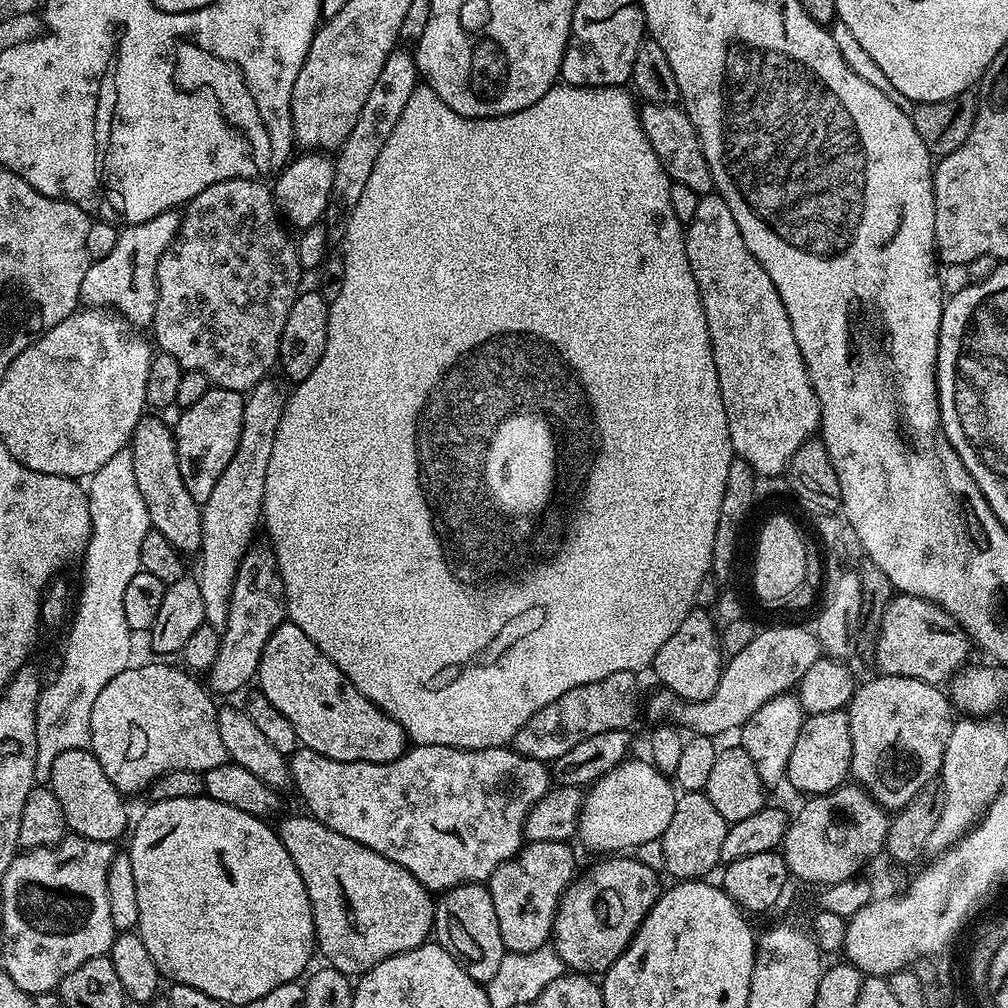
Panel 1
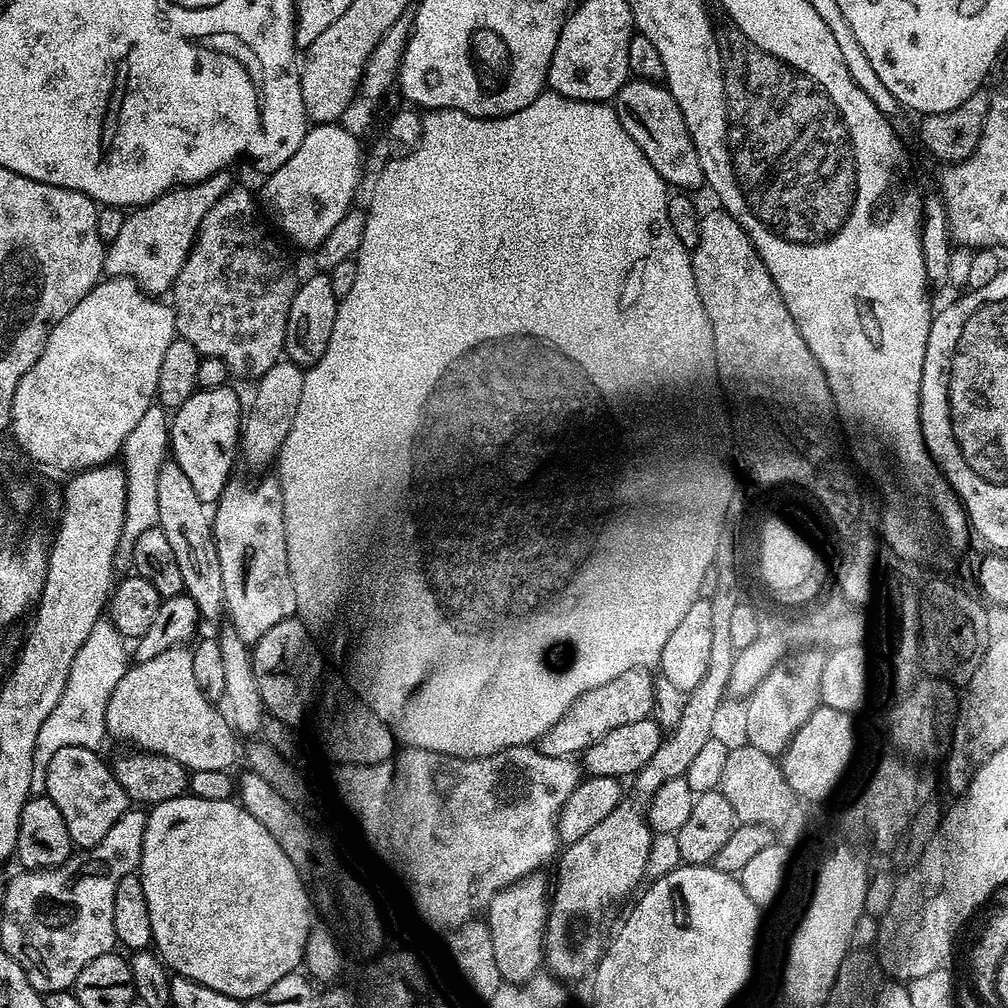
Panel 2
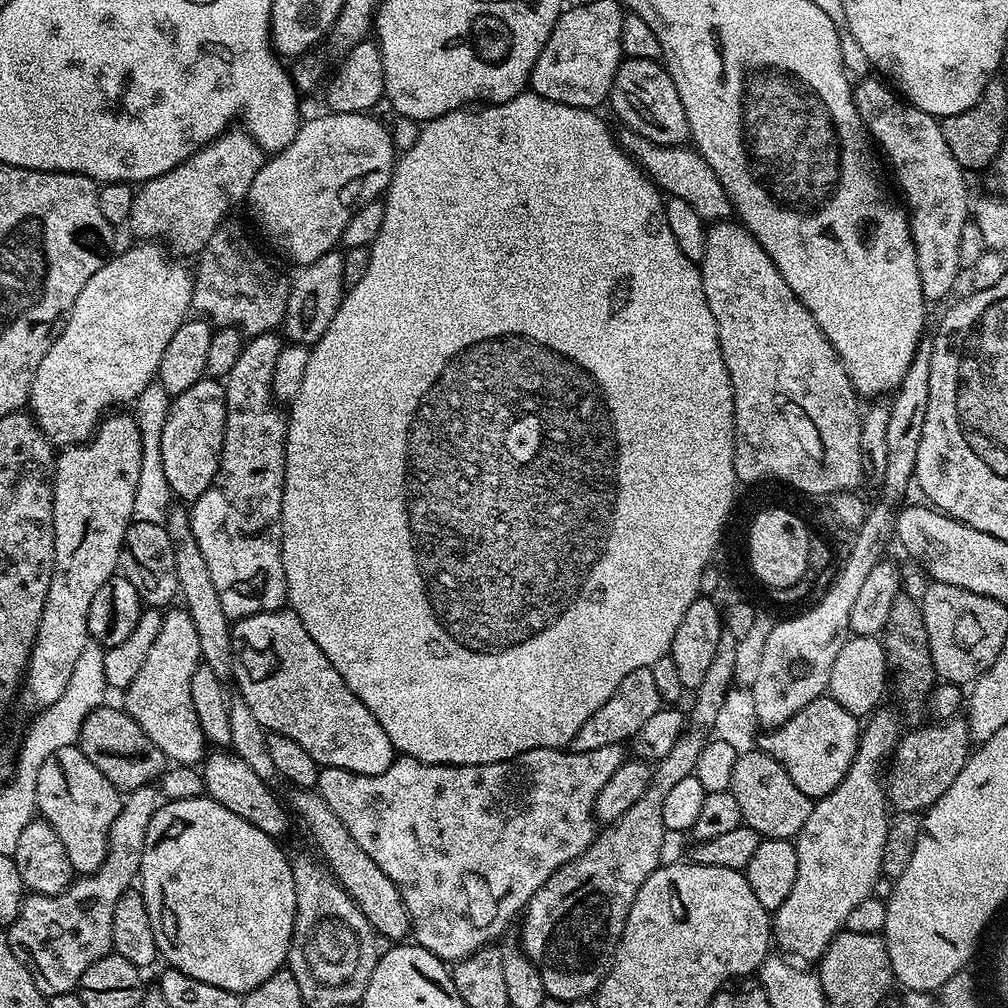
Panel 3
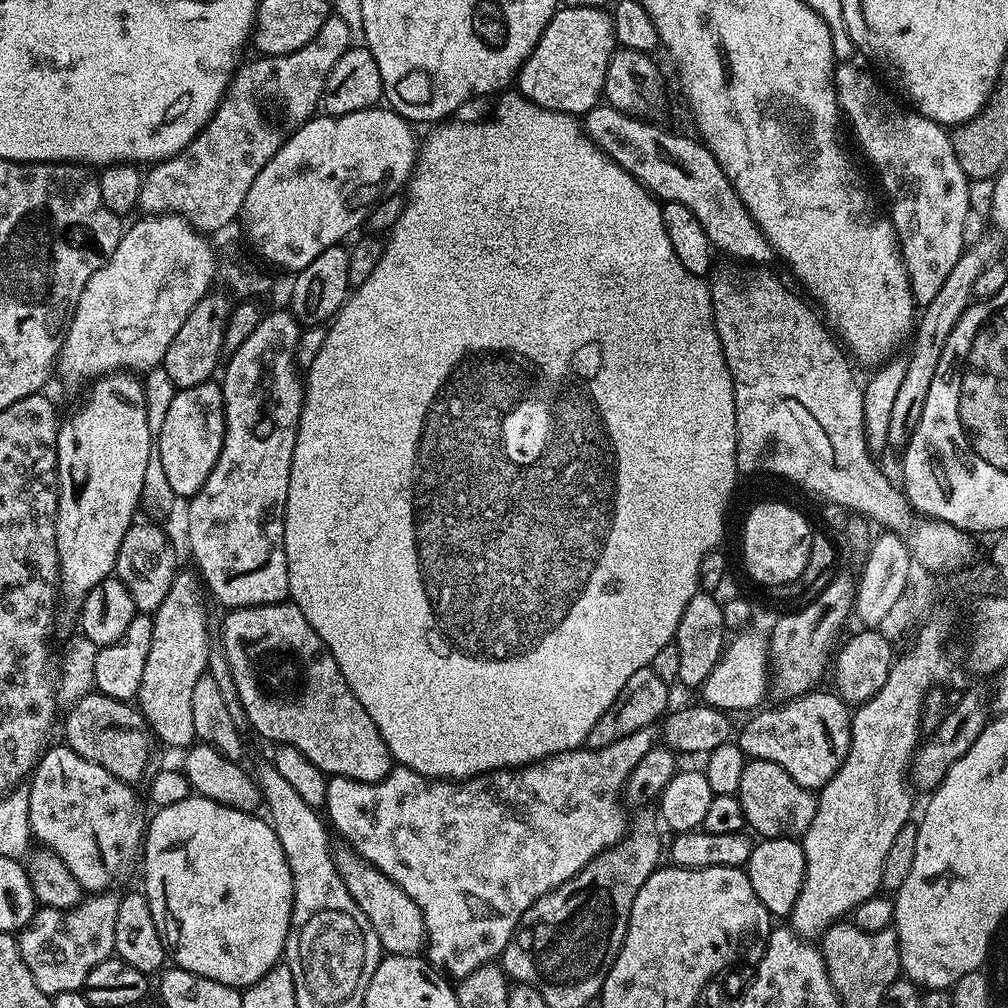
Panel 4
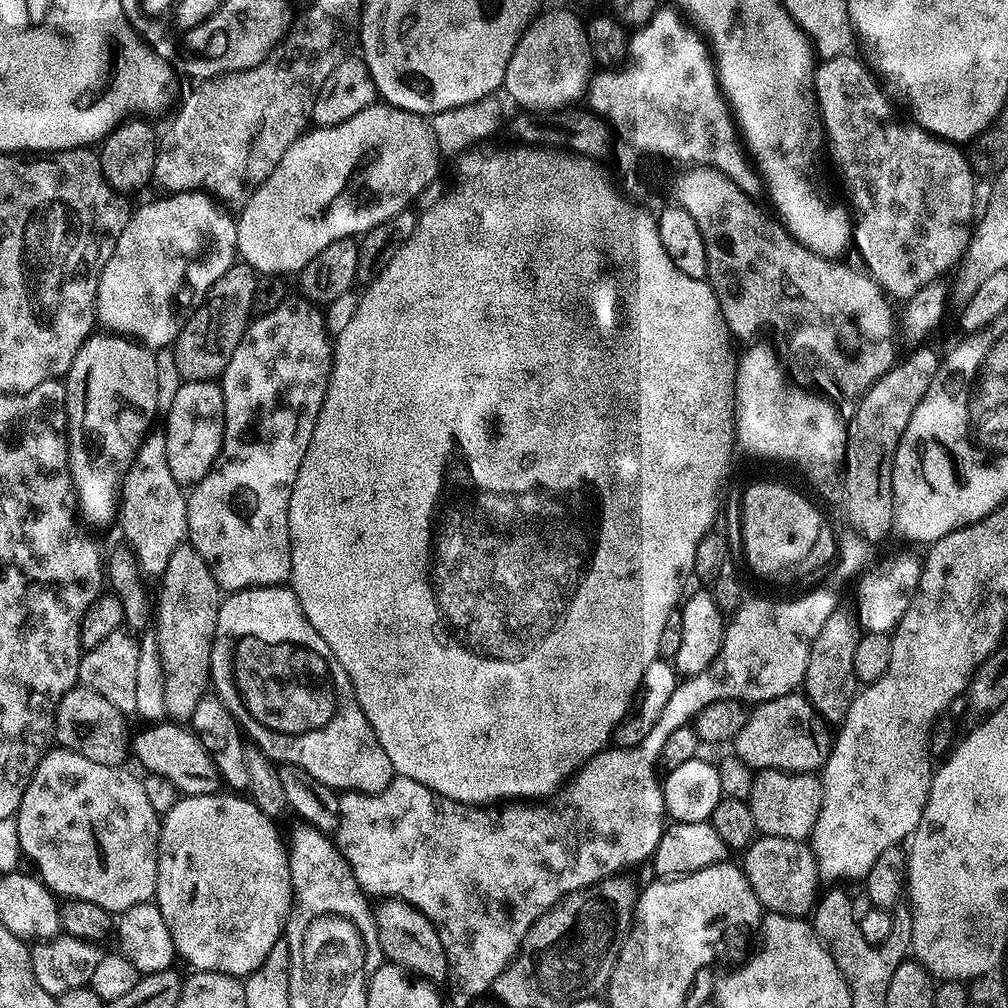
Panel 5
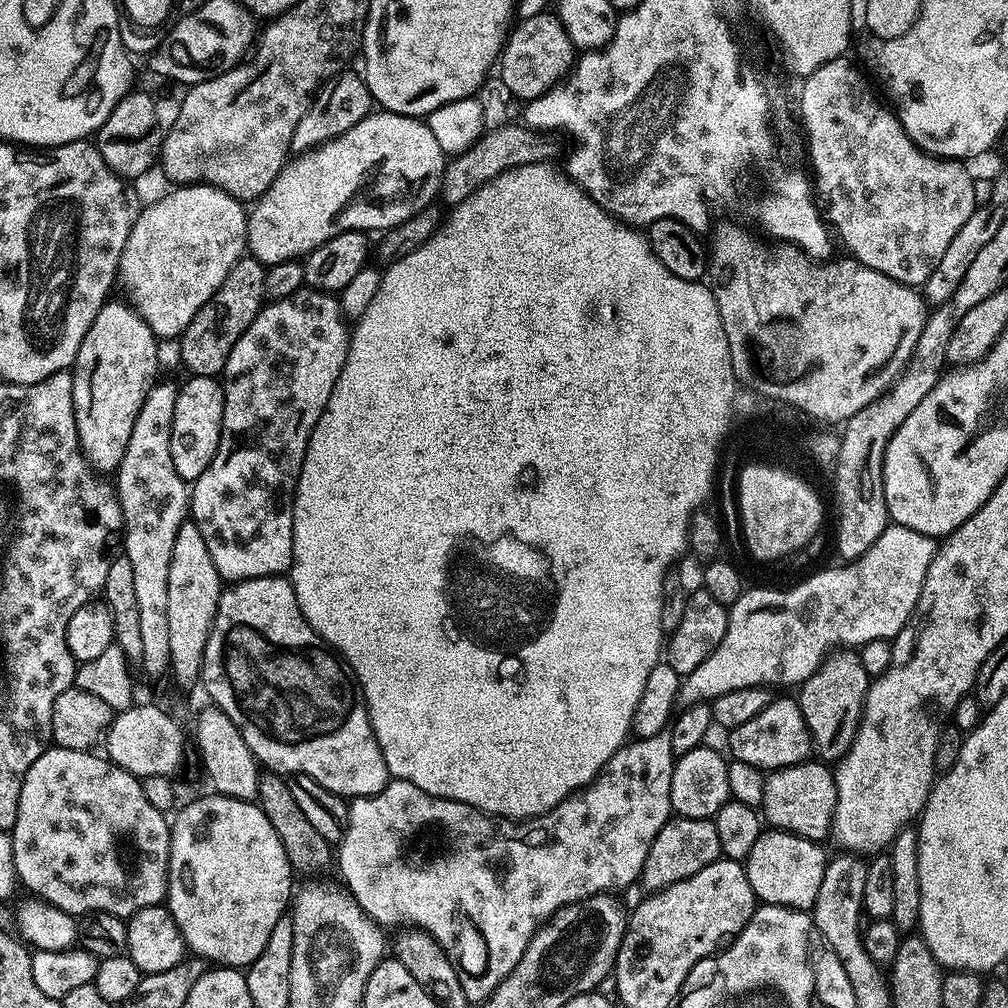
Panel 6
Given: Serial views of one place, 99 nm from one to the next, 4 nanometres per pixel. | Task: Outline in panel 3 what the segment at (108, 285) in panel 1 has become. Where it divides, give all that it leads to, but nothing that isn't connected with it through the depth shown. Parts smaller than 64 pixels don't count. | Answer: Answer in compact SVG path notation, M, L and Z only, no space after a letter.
M233 127L221 134L218 139L211 140L204 148L199 148L186 162L174 166L174 170L153 180L145 180L139 185L135 189L136 197L126 225L127 231L132 231L136 238L144 242L163 242L169 249L173 248L171 251L177 257L195 257L204 249L206 242L214 238L221 224L229 219L228 207L238 203L239 200L241 203L247 197L250 182L254 182L254 174L258 174L265 159L266 153L263 148L256 145L256 139L250 133L245 132L243 127Z

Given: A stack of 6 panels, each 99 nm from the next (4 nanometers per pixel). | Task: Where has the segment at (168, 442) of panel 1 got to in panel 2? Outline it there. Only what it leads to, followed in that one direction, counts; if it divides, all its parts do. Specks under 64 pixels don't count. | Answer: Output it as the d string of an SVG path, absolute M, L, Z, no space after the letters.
M171 458L165 459L164 464L158 470L158 526L162 534L166 534L166 539L170 542L170 550L178 562L178 571L182 574L184 587L183 595L190 597L194 602L194 606L200 611L200 620L203 623L214 623L219 616L222 616L224 591L218 554L212 538L210 512L202 502L202 498L194 494L194 486L190 486L186 474L182 474L182 466L178 466Z

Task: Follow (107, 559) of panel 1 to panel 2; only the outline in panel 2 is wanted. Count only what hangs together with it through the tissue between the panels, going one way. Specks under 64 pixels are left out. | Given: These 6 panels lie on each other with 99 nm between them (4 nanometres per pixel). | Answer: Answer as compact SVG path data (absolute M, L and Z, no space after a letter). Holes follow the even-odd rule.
M153 406L142 414L134 425L134 430L126 434L122 449L122 467L126 482L126 500L124 502L124 525L121 537L125 545L130 546L142 530L150 530L158 525L158 470L164 464L168 447L168 425L170 416L163 407ZM107 618L97 621L90 634L86 634L86 640L74 654L62 698L58 698L58 706L50 710L50 718L46 718L46 722L42 722L38 730L38 742L34 746L32 759L33 793L44 792L44 771L46 766L50 766L50 758L54 758L54 754L58 754L62 746L82 746L96 750L101 747L99 744L106 740L104 718L108 699L114 686L118 686L124 671L130 667L124 654L124 644L125 637L118 634L112 621Z

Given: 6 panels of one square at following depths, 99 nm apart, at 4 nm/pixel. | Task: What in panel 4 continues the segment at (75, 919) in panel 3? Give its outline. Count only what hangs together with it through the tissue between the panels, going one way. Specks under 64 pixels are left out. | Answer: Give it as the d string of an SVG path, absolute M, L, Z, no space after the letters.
M92 894L69 910L41 907L30 923L22 929L18 936L22 962L34 974L34 982L38 982L38 990L45 992L49 998L62 994L66 990L81 991L86 982L86 974L98 966L107 956L115 953L114 918L118 918L119 899L112 894Z

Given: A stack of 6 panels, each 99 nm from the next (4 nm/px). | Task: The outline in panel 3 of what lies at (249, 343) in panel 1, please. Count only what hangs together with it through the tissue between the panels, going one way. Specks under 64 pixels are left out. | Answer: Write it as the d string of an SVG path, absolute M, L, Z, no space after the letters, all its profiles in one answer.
M225 220L214 238L210 238L198 254L192 277L191 311L207 318L216 328L238 326L248 338L261 336L264 332L276 332L283 325L286 314L289 277L284 277L256 249L247 230L235 224L234 220Z

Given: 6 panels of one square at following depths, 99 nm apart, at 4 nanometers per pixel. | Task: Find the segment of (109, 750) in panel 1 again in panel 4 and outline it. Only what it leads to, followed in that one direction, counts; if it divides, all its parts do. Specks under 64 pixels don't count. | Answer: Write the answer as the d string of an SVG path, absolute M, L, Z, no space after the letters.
M177 571L174 582L170 582L170 594L166 594L162 606L158 606L158 610L152 616L150 654L146 654L146 670L142 670L142 682L138 697L138 710L144 715L144 720L155 739L157 741L160 739L162 743L169 744L172 748L180 748L179 750L187 749L196 740L190 701L198 678L202 678L208 671L210 651L208 612L204 609L206 588L201 577L195 571L192 572Z

